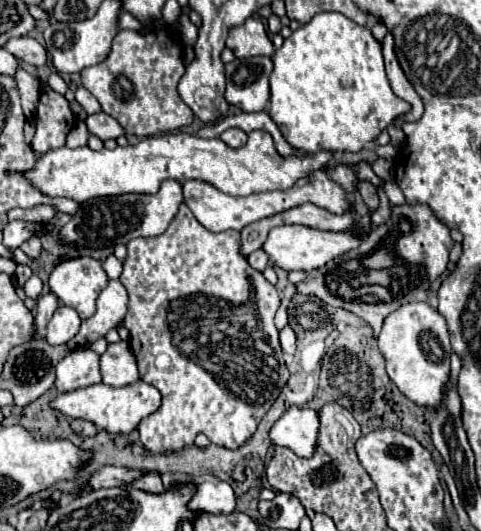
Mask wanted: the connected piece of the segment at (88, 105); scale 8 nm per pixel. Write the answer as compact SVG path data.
M79 87L77 91L75 91L75 99L77 99L77 103L83 107L83 111L87 113L87 115L93 115L93 113L101 113L101 107L99 107L99 101L85 89L85 87Z

